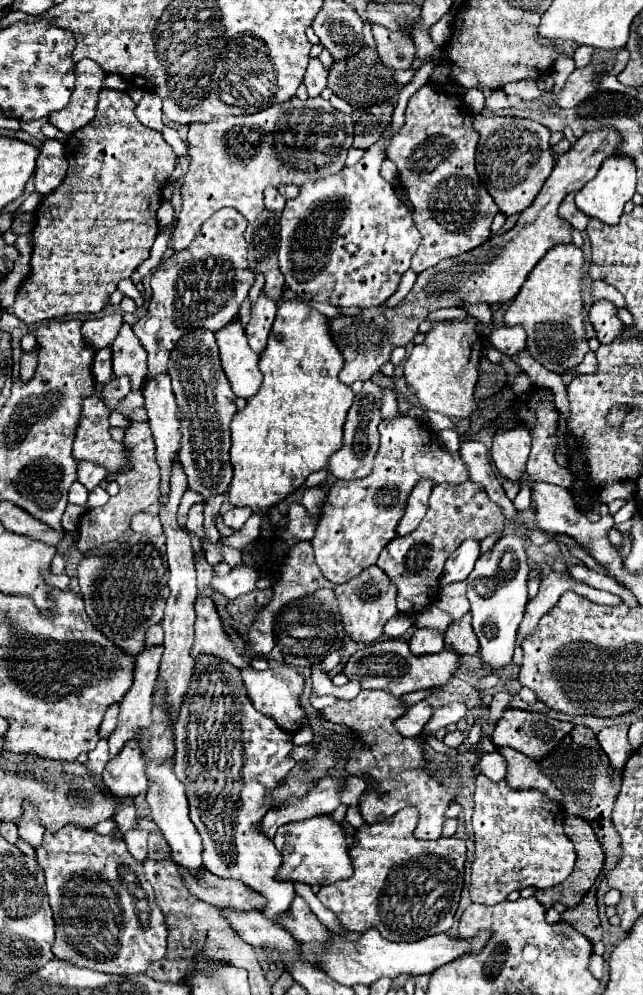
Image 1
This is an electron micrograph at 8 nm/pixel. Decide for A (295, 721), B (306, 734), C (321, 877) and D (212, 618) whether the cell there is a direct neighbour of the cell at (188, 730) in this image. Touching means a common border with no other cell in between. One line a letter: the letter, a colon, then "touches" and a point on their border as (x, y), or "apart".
A: touches (259, 710)
B: touches (291, 739)
C: touches (280, 863)
D: touches (220, 658)

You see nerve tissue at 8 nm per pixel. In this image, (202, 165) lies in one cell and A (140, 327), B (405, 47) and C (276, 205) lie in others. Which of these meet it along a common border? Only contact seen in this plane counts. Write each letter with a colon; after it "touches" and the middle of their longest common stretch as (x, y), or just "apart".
A: touches (210, 217)
B: apart
C: touches (263, 194)

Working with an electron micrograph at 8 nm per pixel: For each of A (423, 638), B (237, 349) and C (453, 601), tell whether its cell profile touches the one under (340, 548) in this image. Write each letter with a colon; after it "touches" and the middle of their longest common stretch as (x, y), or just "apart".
A: apart
B: apart
C: apart

